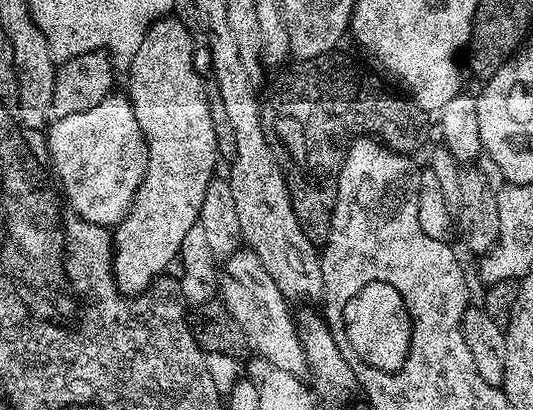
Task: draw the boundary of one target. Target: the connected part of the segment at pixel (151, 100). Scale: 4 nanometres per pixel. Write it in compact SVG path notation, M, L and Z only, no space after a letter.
M175 16L161 18L151 26L144 36L144 44L130 62L130 91L128 97L136 112L136 122L146 137L148 144L148 168L133 204L126 217L113 227L114 261L112 269L114 282L123 294L141 294L156 278L167 273L170 265L175 265L181 255L184 236L198 224L200 204L208 192L208 184L216 177L214 165L218 162L218 134L214 131L214 118L206 103L206 90L202 78L194 67L194 38L190 30Z

